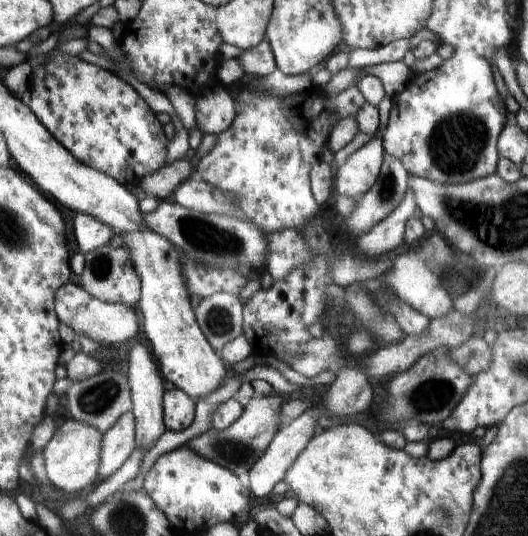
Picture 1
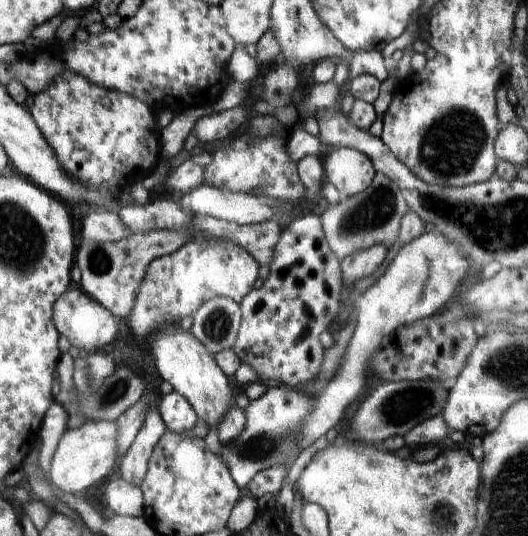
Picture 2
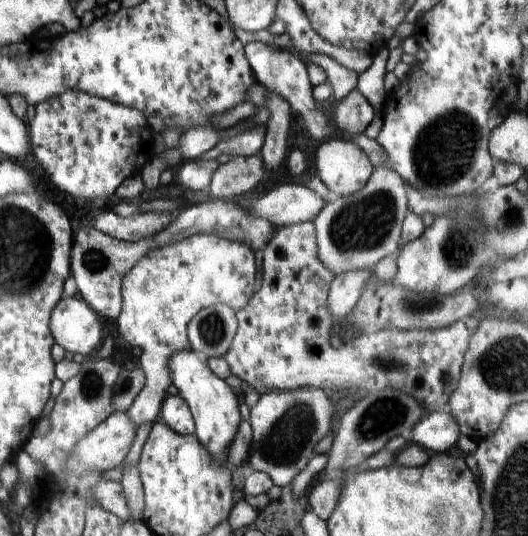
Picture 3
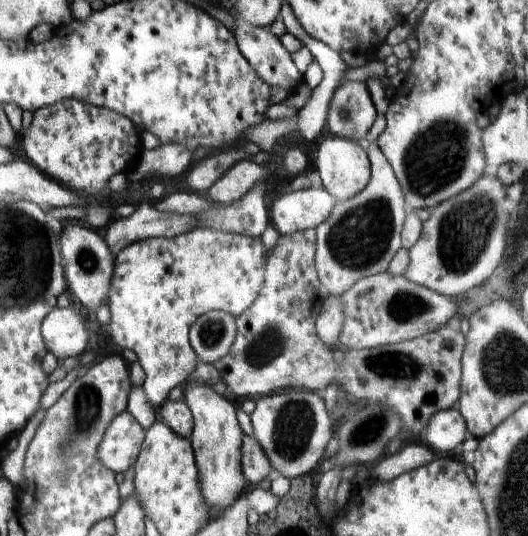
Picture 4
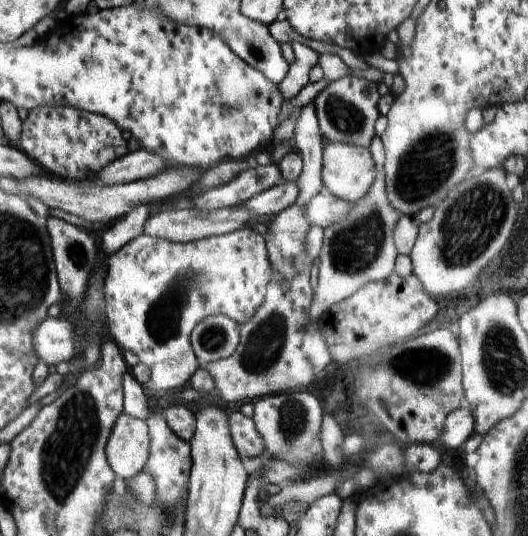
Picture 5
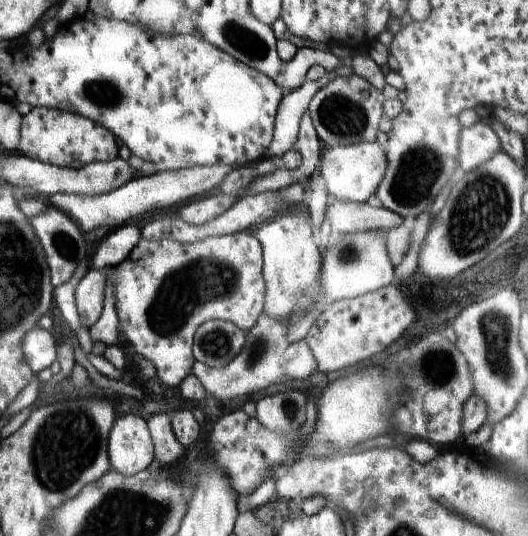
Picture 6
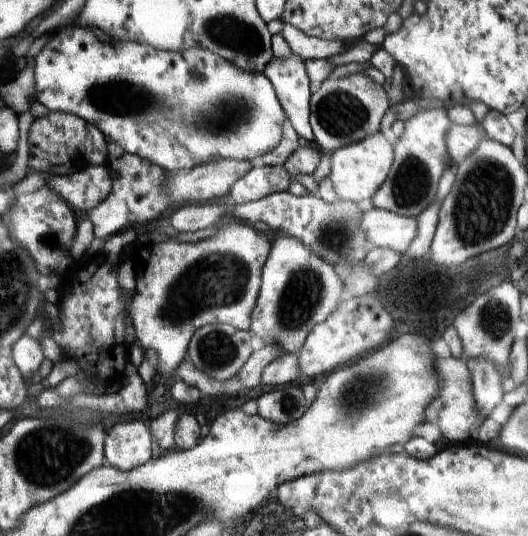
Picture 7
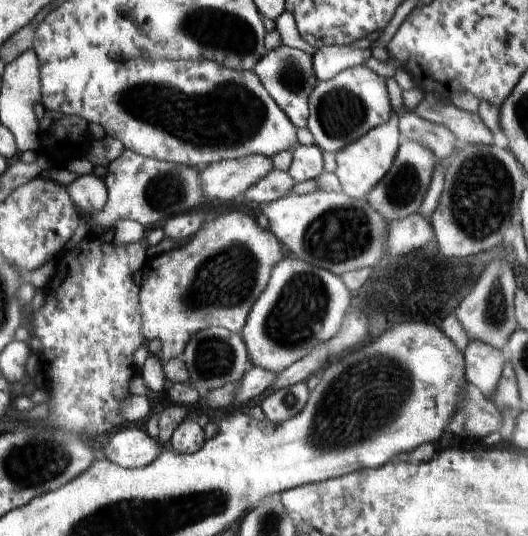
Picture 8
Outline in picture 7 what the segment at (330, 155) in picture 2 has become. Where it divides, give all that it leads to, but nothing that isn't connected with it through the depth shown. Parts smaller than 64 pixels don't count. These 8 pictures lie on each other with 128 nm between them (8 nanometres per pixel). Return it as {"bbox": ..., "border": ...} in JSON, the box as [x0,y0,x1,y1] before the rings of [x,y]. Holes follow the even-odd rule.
{"bbox":[330,132,395,205],"border":[[[375,132],[374,135],[345,147],[340,147],[331,155],[330,180],[335,188],[337,198],[352,201],[359,205],[368,205],[372,195],[382,186],[390,174],[390,166],[395,162],[395,150],[386,140],[384,133]]]}

